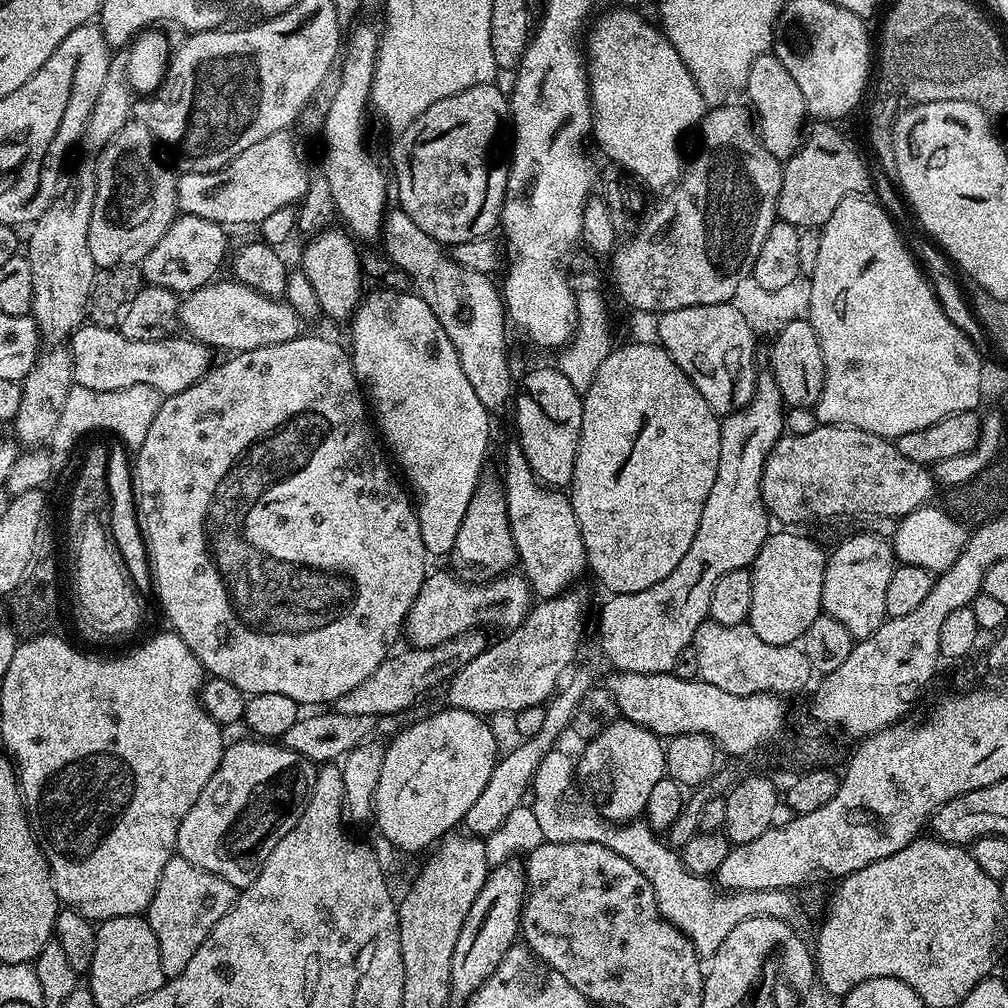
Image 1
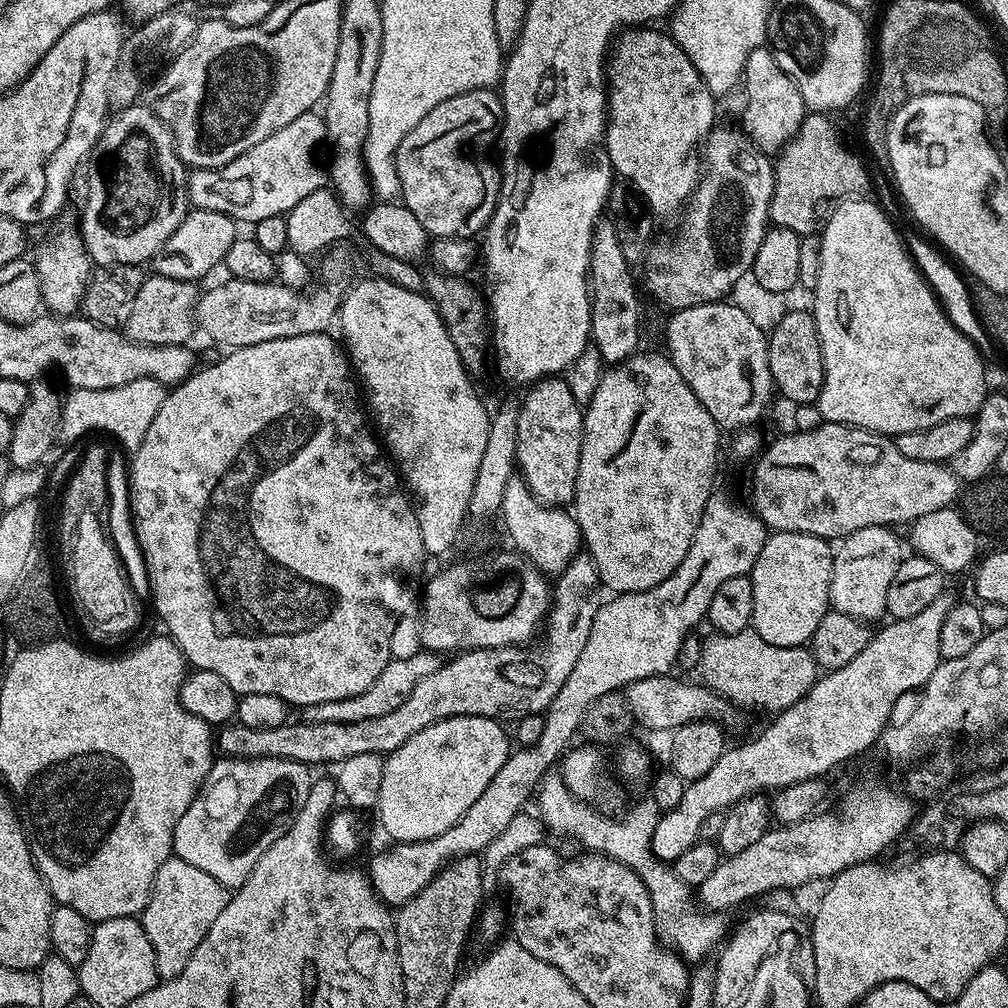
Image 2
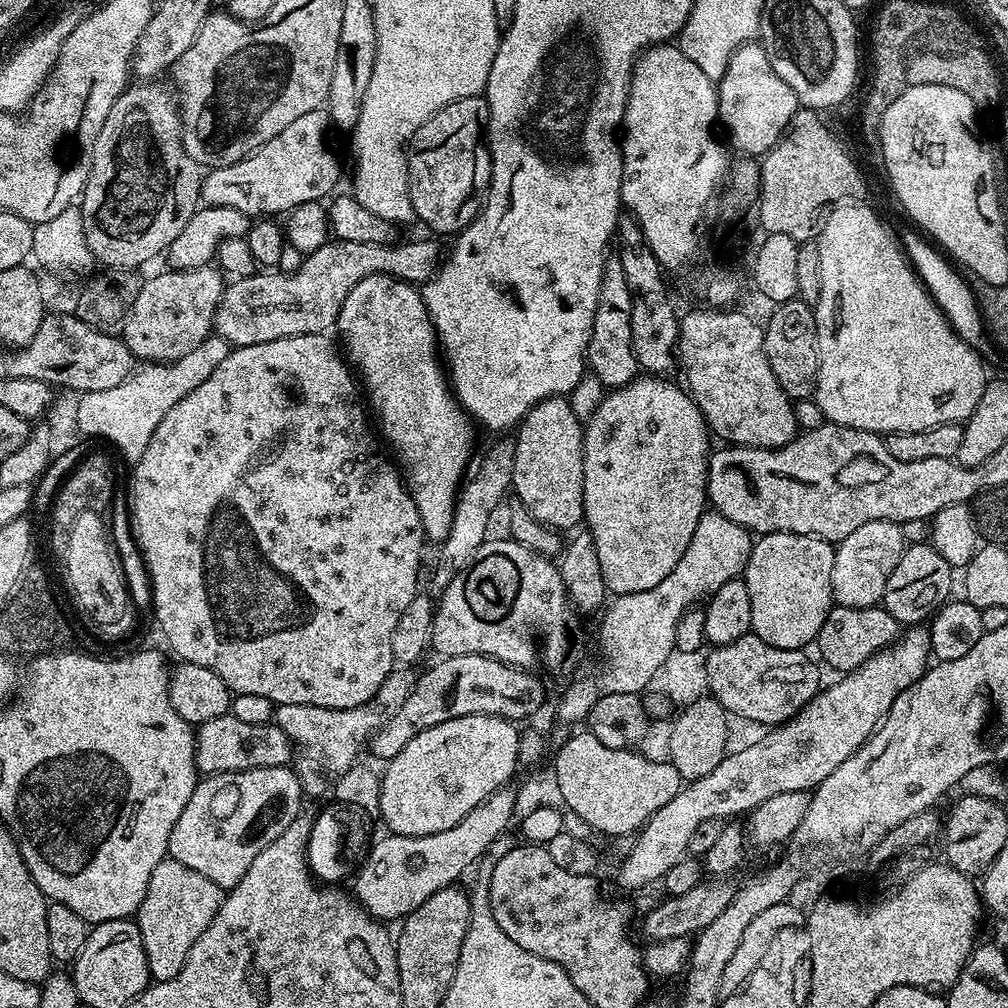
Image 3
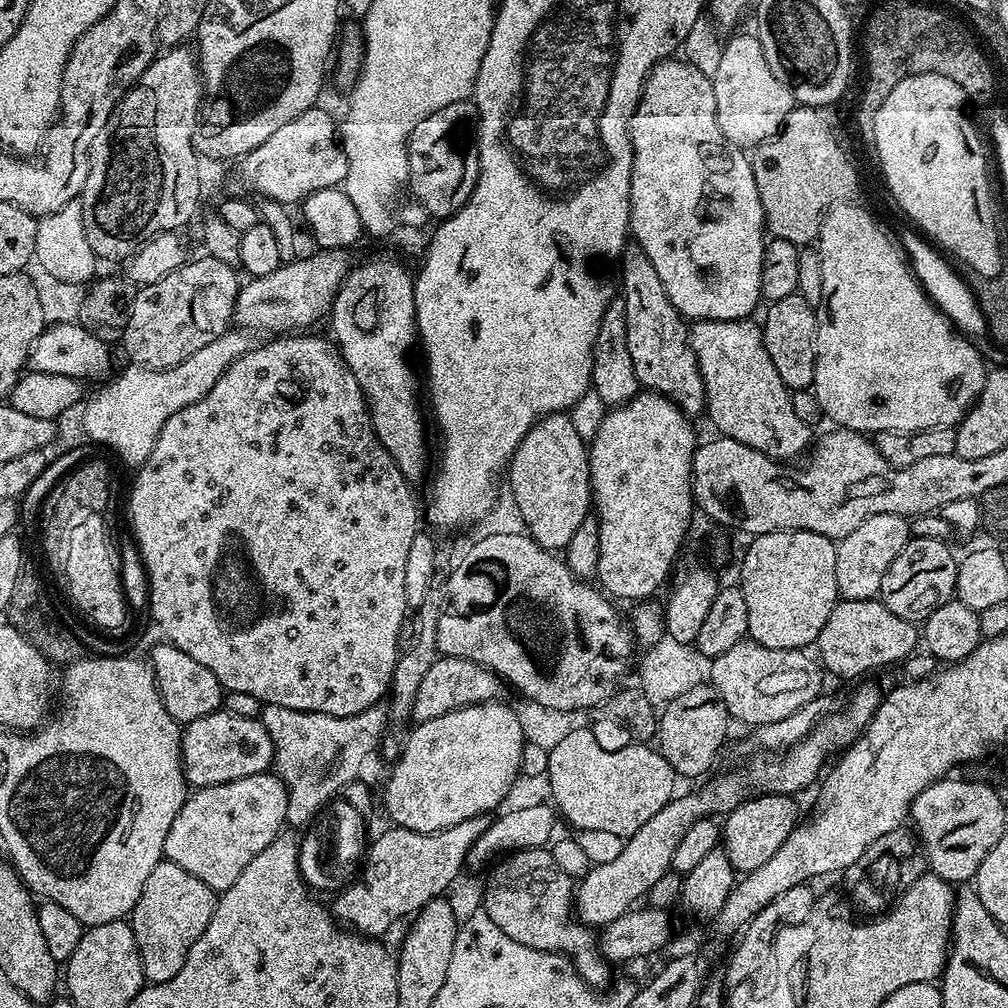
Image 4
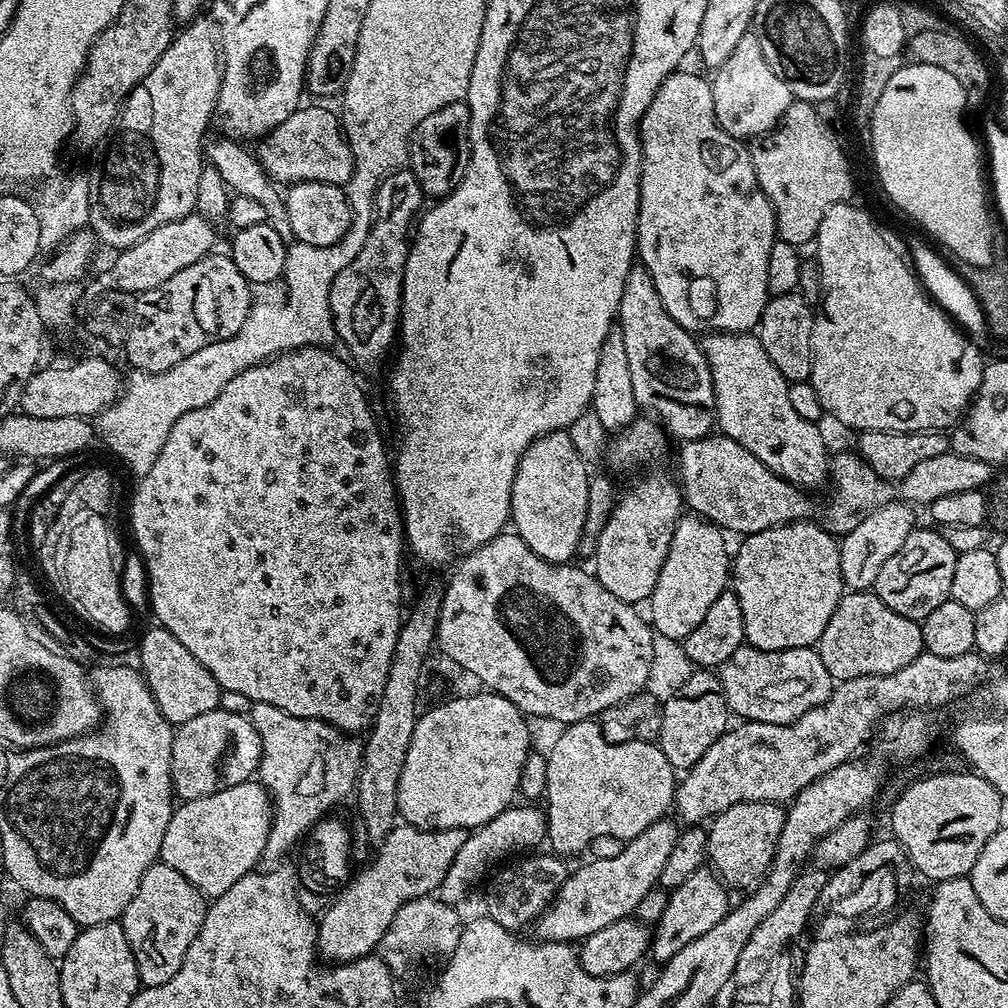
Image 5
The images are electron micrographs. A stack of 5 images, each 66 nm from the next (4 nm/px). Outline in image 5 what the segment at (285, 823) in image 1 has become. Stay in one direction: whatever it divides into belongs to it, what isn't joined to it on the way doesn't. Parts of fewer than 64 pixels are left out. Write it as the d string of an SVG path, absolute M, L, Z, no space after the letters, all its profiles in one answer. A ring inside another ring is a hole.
M249 782L230 786L226 790L218 790L214 794L206 794L206 798L185 800L173 811L170 826L166 826L166 838L162 838L160 860L166 866L174 866L186 882L190 882L205 898L215 898L226 894L238 878L261 863L264 847L272 829L272 798L263 784Z

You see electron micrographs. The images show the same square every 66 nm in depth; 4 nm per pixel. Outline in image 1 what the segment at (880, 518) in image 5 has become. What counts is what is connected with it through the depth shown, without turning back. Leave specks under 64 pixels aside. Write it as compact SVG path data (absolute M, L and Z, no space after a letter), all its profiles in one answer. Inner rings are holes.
M865 530L861 536L848 536L827 557L822 582L823 615L834 618L850 630L856 640L865 640L880 629L886 619L886 585L894 567L891 543L883 536Z

